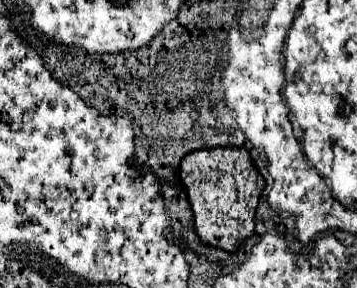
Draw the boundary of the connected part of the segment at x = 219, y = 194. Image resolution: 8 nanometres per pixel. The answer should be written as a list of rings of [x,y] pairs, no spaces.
[[[244,148],[190,152],[180,164],[178,178],[194,212],[194,230],[204,244],[236,252],[254,234],[254,212],[264,190],[264,178]]]

